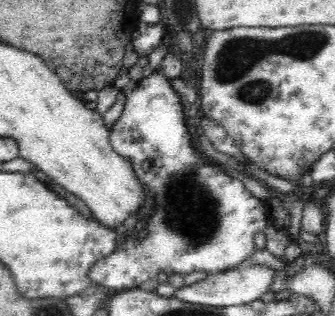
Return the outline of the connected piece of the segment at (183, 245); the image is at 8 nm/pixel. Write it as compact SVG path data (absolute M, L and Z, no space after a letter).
M160 65L132 89L122 117L109 132L114 152L131 163L136 179L143 184L143 191L154 206L142 221L142 235L135 235L130 229L118 249L94 263L89 271L91 283L123 291L138 288L142 283L156 279L160 273L182 277L190 273L224 273L256 253L255 235L266 233L271 225L266 200L251 194L240 179L230 176L219 164L207 159L202 151L197 151L192 132L188 129L181 96L173 89L171 79Z

